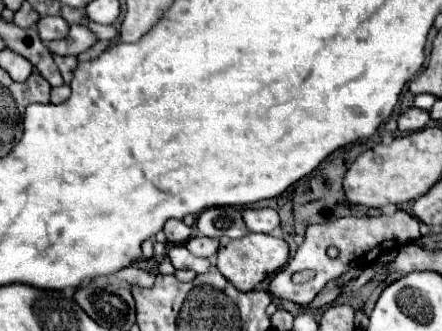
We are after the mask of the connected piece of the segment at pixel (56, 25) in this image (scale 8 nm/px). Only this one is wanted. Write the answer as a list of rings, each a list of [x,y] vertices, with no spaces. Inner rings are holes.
[[[40,17],[36,29],[40,39],[46,43],[52,39],[66,39],[70,25],[62,17]]]

